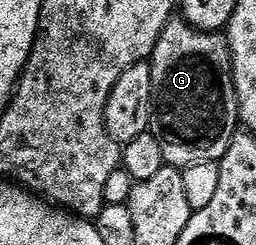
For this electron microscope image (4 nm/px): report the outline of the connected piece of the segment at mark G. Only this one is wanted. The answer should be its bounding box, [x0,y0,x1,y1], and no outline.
[148,18,239,169]

